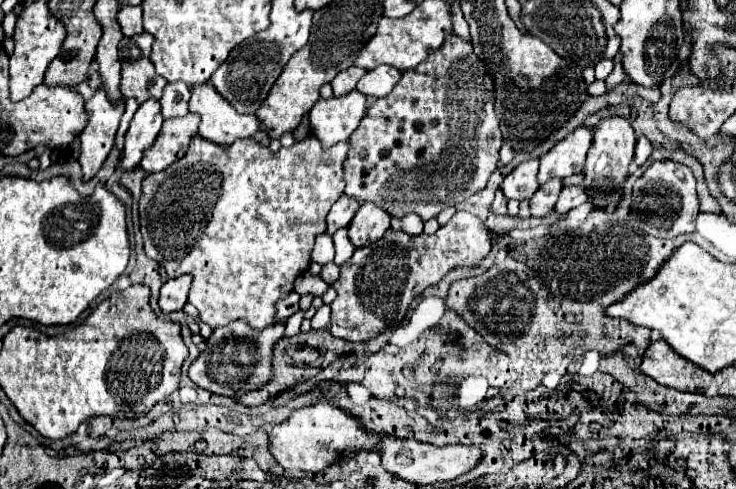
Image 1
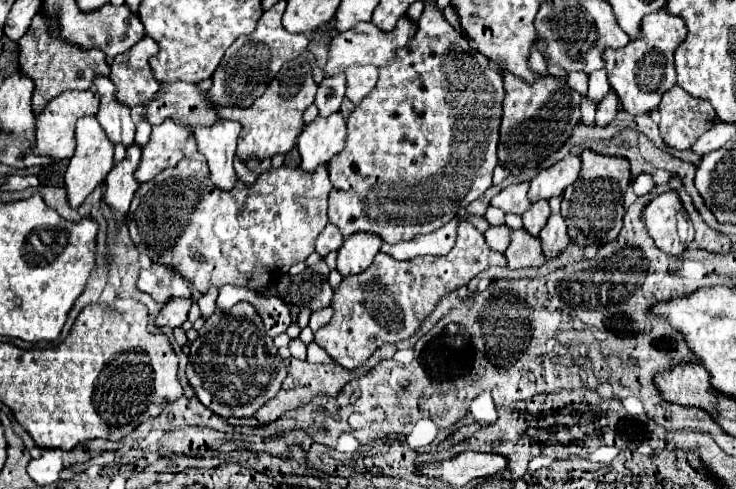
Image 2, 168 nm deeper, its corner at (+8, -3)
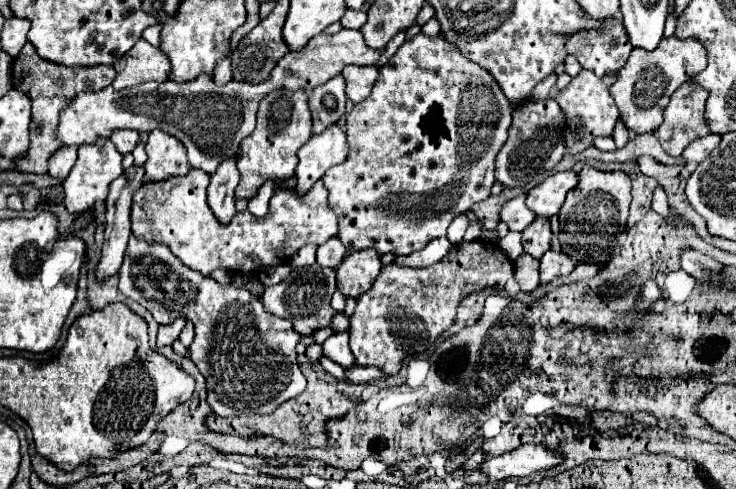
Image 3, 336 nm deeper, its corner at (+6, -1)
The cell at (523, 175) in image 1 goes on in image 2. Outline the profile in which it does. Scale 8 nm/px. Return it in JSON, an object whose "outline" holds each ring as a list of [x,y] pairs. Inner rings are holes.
{"outline":[[[518,182],[518,184],[510,184],[506,186],[502,192],[498,192],[492,198],[492,206],[504,210],[504,212],[514,212],[514,214],[522,214],[526,212],[526,208],[530,208],[530,200],[526,196],[528,192],[528,184],[530,182]]]}

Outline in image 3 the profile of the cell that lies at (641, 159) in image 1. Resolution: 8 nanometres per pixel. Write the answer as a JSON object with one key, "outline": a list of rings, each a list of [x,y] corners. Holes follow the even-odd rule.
{"outline":[[[660,186],[654,190],[654,200],[652,200],[652,208],[666,220],[666,222],[672,222],[674,220],[674,214],[664,198],[664,190],[660,190]]]}

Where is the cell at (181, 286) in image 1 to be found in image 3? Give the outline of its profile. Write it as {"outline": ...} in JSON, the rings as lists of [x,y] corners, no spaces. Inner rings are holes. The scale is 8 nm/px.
{"outline":[[[180,318],[180,320],[176,320],[176,322],[168,324],[168,326],[160,326],[156,344],[158,344],[158,346],[172,346],[172,344],[174,344],[174,340],[180,336],[180,332],[182,332],[184,324],[186,324],[186,322]]]}

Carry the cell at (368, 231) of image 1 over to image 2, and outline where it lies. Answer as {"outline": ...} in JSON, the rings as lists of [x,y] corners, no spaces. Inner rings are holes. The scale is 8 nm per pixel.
{"outline":[[[372,232],[350,234],[338,250],[338,270],[342,276],[364,272],[374,254],[378,254],[382,240]]]}

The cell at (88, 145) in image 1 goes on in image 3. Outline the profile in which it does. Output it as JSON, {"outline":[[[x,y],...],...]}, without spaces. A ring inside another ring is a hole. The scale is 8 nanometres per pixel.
{"outline":[[[96,142],[96,146],[92,144],[84,144],[78,148],[78,160],[72,166],[68,178],[64,180],[64,206],[70,214],[82,214],[86,210],[90,210],[94,204],[104,202],[108,196],[108,188],[112,184],[112,180],[116,180],[124,170],[122,170],[122,156],[116,150],[116,146],[112,146],[112,142]]]}

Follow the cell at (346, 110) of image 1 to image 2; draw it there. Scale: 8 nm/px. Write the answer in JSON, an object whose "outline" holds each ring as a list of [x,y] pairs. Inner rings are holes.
{"outline":[[[342,112],[330,116],[318,116],[314,122],[306,124],[298,136],[298,152],[302,156],[302,168],[314,170],[320,164],[328,164],[334,154],[338,154],[346,144],[348,128]]]}

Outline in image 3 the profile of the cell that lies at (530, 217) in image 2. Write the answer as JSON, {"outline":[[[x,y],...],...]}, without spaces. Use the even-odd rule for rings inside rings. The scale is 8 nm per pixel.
{"outline":[[[538,216],[532,222],[532,226],[528,226],[528,230],[524,230],[524,234],[522,234],[522,246],[524,246],[526,254],[530,254],[532,258],[540,260],[544,256],[544,252],[548,252],[552,248],[550,220]]]}

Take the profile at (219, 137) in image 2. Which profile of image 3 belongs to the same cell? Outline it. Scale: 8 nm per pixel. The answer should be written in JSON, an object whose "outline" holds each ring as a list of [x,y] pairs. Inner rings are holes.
{"outline":[[[228,160],[220,164],[220,168],[210,176],[208,206],[220,224],[230,224],[230,220],[236,214],[234,190],[238,186],[238,178],[240,176],[236,170],[236,160]]]}

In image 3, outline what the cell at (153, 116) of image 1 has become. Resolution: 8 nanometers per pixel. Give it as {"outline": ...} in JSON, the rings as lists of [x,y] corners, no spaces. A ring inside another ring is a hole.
{"outline":[[[132,166],[120,178],[116,178],[112,182],[112,186],[110,186],[110,194],[106,198],[104,244],[102,244],[102,252],[100,252],[100,262],[96,266],[96,278],[98,278],[98,282],[104,282],[104,280],[112,278],[120,270],[120,264],[122,264],[122,258],[124,258],[124,250],[126,250],[126,244],[128,244],[128,238],[130,238],[130,222],[128,222],[130,200],[132,200],[132,194],[142,186],[142,176],[144,176],[144,168]]]}

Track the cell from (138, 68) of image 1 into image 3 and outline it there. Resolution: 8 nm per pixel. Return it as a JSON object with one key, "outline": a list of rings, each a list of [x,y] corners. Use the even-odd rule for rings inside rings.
{"outline":[[[140,40],[136,46],[132,46],[132,50],[128,50],[128,54],[124,54],[124,58],[114,62],[114,68],[118,76],[112,86],[116,90],[122,90],[150,80],[168,80],[170,60],[160,48],[154,48],[146,40]]]}

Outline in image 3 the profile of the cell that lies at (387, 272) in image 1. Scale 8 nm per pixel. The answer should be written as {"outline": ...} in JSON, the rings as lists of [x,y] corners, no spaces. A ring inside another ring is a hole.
{"outline":[[[460,242],[450,256],[428,268],[396,266],[394,262],[388,264],[380,272],[378,282],[356,302],[356,312],[350,324],[350,350],[356,358],[356,364],[376,366],[386,374],[398,374],[404,358],[426,354],[428,348],[434,346],[434,342],[440,338],[440,334],[456,322],[456,308],[466,296],[482,292],[486,288],[502,292],[512,274],[514,262],[500,250],[500,246],[490,246],[484,242]]]}

